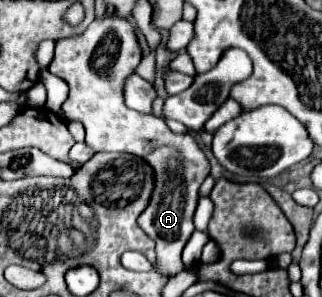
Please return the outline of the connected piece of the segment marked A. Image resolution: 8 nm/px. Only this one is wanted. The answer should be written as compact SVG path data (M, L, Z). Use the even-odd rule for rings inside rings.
M101 18L89 24L81 36L60 39L55 45L55 56L49 64L49 72L63 78L69 84L69 98L63 104L67 120L77 120L85 126L87 144L95 152L125 152L145 160L155 172L155 188L149 206L139 216L139 226L157 242L157 268L163 274L175 276L185 266L181 262L181 250L193 234L193 214L197 208L197 192L203 180L209 176L209 160L197 146L191 134L175 134L157 116L137 114L125 106L123 86L141 62L141 48L131 24L121 18ZM111 34L111 50L101 50ZM97 54L105 54L111 62L95 66Z

